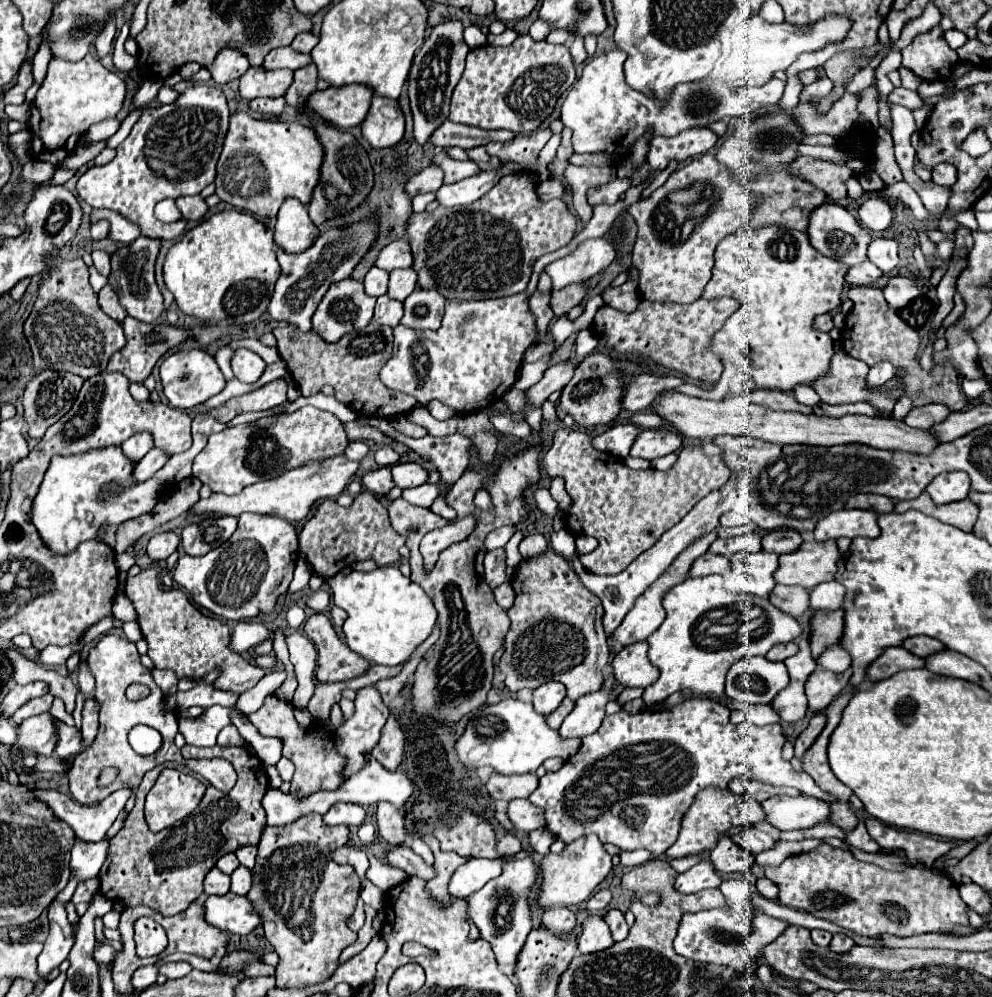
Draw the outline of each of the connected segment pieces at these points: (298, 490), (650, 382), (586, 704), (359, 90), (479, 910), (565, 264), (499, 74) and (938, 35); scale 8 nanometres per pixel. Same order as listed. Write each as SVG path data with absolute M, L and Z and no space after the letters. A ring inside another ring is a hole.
M336 455L328 457L324 461L308 461L308 465L300 465L296 469L290 469L288 473L282 473L280 477L260 481L254 485L248 485L242 493L238 495L220 495L212 493L208 499L200 499L192 511L202 513L202 511L212 511L218 515L242 515L242 513L266 513L266 515L276 515L286 521L302 521L310 513L314 505L318 505L324 499L334 499L338 497L350 479L358 473L360 463L346 459L346 455Z
M636 375L634 379L630 379L626 383L626 393L624 393L624 401L622 408L636 413L644 411L652 405L654 397L662 391L666 391L668 387L678 387L682 385L684 379L676 377L676 375L668 375L668 377L654 377L654 375Z
M602 685L598 691L588 693L576 701L572 713L560 727L562 737L586 737L594 733L606 715L606 703L612 699L612 687Z
M346 85L346 87L328 87L326 91L316 91L310 95L308 99L308 107L314 109L316 113L320 113L326 121L330 121L332 125L340 127L340 129L348 129L354 125L360 125L370 109L372 103L372 89L368 89L366 85Z
M526 857L504 863L502 873L470 897L470 917L480 929L480 937L492 945L500 969L510 979L514 979L516 957L524 947L528 933L532 931L532 909L528 903L528 895L536 885L540 885L540 869L534 859Z
M586 239L566 257L546 265L546 273L552 279L554 289L562 289L572 283L582 283L606 269L616 257L616 249L608 239Z
M520 35L510 47L482 45L468 53L466 71L452 93L450 121L480 129L508 129L512 133L532 133L556 107L558 97L576 81L576 67L568 47L538 43L530 35Z
M940 25L916 35L914 41L902 49L902 67L924 81L948 81L956 63L958 53L944 41Z

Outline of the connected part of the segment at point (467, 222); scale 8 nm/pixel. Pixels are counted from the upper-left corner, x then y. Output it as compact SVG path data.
M514 173L510 177L504 177L490 193L486 193L484 197L480 197L478 201L470 203L470 211L460 211L454 213L450 209L436 209L432 213L414 213L408 221L408 239L410 239L410 247L412 247L412 255L414 255L414 271L418 273L418 285L420 287L426 287L426 289L438 289L448 301L450 299L490 299L490 297L508 297L508 295L516 295L516 293L522 293L526 291L528 287L528 281L530 281L530 275L532 275L532 267L534 263L544 255L544 253L552 253L552 251L558 251L560 247L566 247L574 233L576 233L576 217L572 215L572 211L568 209L568 205L562 201L562 199L554 199L554 201L548 201L548 203L540 203L538 195L536 195L536 179L528 173Z

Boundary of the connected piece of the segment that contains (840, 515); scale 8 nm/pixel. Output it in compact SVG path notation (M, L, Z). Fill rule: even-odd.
M852 509L852 511L836 511L818 521L814 529L816 541L828 541L838 537L878 537L878 513L868 509Z

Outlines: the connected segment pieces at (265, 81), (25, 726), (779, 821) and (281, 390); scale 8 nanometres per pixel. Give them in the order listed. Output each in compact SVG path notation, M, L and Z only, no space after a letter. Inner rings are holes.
M250 67L240 77L240 97L246 101L258 97L282 97L292 85L294 73L290 69L266 71L262 67Z
M49 712L30 717L16 728L20 737L14 745L14 753L20 753L20 749L30 749L36 755L52 755L56 747L56 719Z
M770 797L764 803L760 803L764 809L764 819L774 825L778 831L788 831L788 829L806 829L814 827L818 823L828 821L830 809L828 803L814 799L814 797Z
M276 379L256 391L250 391L242 397L234 397L230 401L226 401L224 407L214 408L209 411L218 421L232 421L236 415L240 413L250 413L250 411L268 411L276 405L282 405L284 401L288 401L286 397L288 391L288 383L284 379Z

